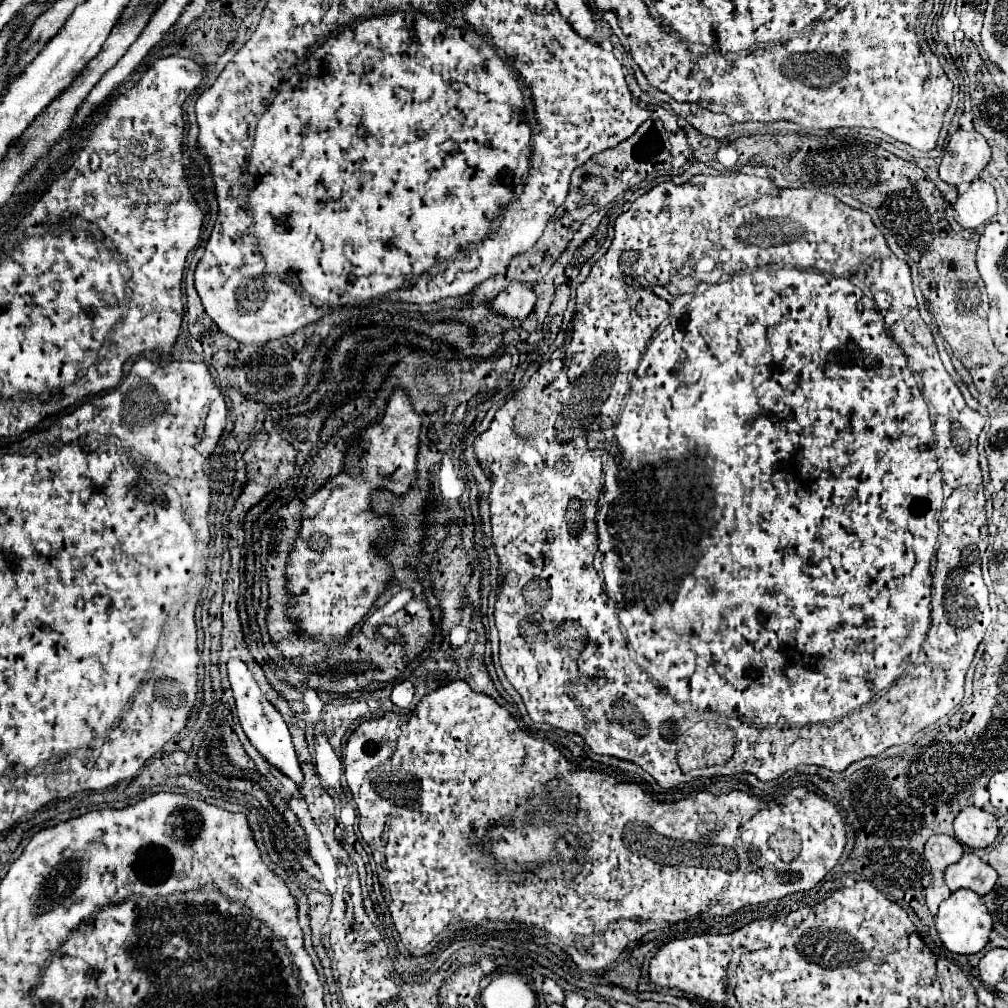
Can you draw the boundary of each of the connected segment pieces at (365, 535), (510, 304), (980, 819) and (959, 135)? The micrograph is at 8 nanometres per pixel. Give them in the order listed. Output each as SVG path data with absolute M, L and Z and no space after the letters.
M396 390L392 394L382 422L366 428L358 436L358 440L354 444L350 444L350 448L346 452L344 470L338 476L330 478L306 502L302 530L296 540L294 552L290 554L290 560L288 560L288 568L286 568L288 588L290 588L290 594L296 596L296 600L290 602L290 618L296 622L298 630L318 636L328 644L344 640L346 634L358 622L362 622L362 616L368 614L372 602L376 600L378 594L384 592L384 586L392 576L388 562L378 558L378 554L372 548L372 542L380 534L392 534L394 524L388 518L378 518L372 514L370 488L386 488L398 496L398 494L406 494L410 488L410 482L414 480L418 432L420 432L422 422L420 422L420 416L414 414L408 398L404 398L404 396L406 394L402 394L402 390Z
M512 282L506 290L502 290L494 300L492 300L492 310L504 316L506 320L524 320L536 302L536 294L532 286L522 284L522 282Z
M966 806L954 818L954 832L962 844L970 848L986 848L998 836L996 816L982 808Z
M956 130L950 134L942 162L940 178L948 184L970 184L990 160L990 146L986 138L976 130Z

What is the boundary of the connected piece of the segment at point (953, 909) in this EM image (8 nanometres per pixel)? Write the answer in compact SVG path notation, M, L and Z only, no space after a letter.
M960 888L956 892L950 894L950 898L946 898L940 904L940 910L936 914L936 930L938 936L942 940L942 944L956 954L976 954L980 952L986 942L988 942L988 934L992 930L992 916L988 914L984 902L980 896L976 896L972 890Z

